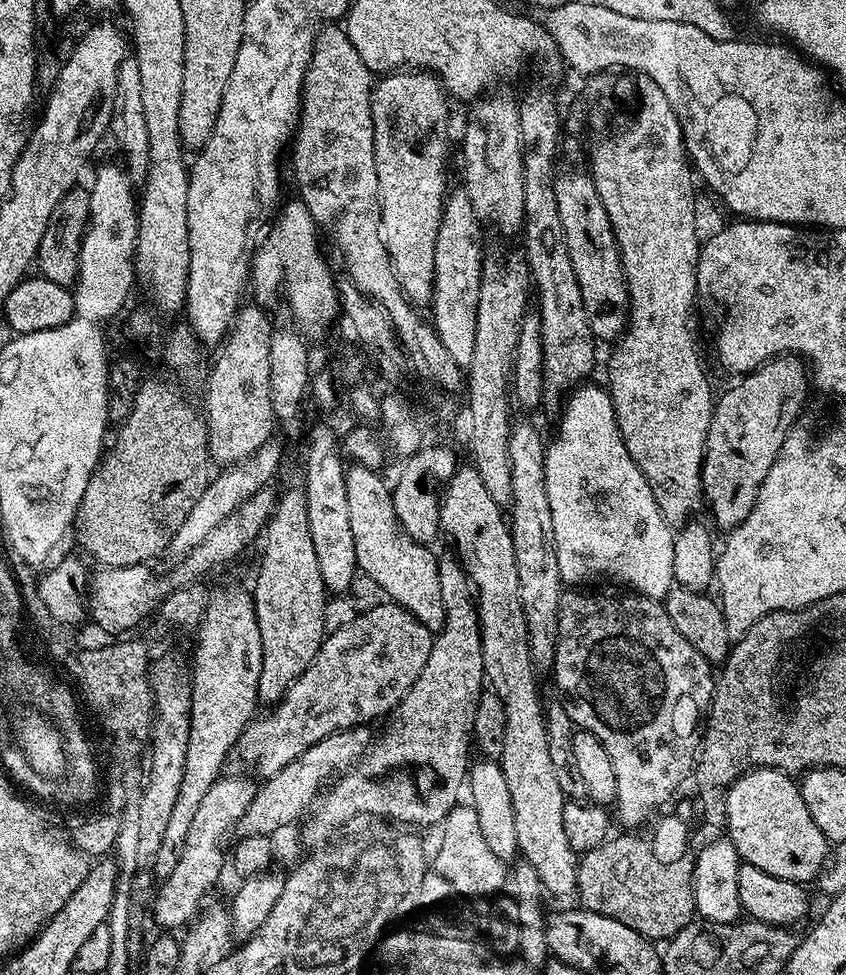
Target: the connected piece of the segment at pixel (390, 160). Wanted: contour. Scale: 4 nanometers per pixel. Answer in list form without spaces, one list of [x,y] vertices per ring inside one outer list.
[[[401,70],[384,74],[375,81],[372,89],[372,121],[374,122],[374,166],[378,170],[378,190],[380,191],[380,233],[386,246],[386,254],[390,254],[390,262],[394,266],[394,274],[398,274],[398,282],[406,294],[406,298],[415,307],[424,310],[431,305],[434,290],[434,244],[438,242],[438,230],[444,213],[444,201],[449,191],[448,184],[448,103],[450,97],[444,91],[439,76],[433,76],[423,70]]]

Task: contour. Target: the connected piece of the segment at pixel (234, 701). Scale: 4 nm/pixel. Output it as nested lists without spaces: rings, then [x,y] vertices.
[[[232,584],[229,588],[220,588],[217,592],[213,591],[208,597],[208,605],[204,611],[204,617],[200,620],[200,627],[195,629],[194,636],[196,636],[196,665],[191,665],[190,679],[192,682],[192,705],[188,713],[190,714],[190,734],[186,742],[186,766],[182,774],[182,782],[178,786],[178,798],[174,802],[174,810],[170,810],[170,818],[166,825],[166,834],[162,834],[162,846],[158,846],[158,854],[154,858],[154,866],[152,867],[153,877],[157,881],[162,881],[174,871],[174,865],[178,862],[178,858],[182,858],[182,850],[186,847],[186,834],[190,830],[190,825],[194,818],[194,814],[198,811],[198,802],[202,802],[202,797],[206,795],[206,790],[210,790],[210,786],[214,786],[214,782],[220,779],[222,773],[225,771],[224,763],[228,760],[228,755],[233,755],[234,749],[240,736],[252,723],[254,717],[257,715],[258,701],[260,695],[258,694],[258,678],[262,674],[262,630],[258,630],[258,618],[256,617],[256,607],[252,601],[251,591],[247,587],[239,588],[238,585]]]

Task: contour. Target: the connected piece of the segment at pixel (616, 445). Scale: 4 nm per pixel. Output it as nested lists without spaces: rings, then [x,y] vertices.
[[[592,382],[585,383],[567,397],[560,418],[560,433],[557,434],[553,444],[551,441],[547,445],[544,454],[544,477],[546,478],[546,494],[550,498],[550,514],[554,514],[554,542],[558,550],[558,574],[561,581],[568,586],[592,586],[588,584],[604,584],[609,580],[612,584],[625,584],[628,587],[625,589],[633,593],[649,596],[652,600],[663,601],[674,587],[674,529],[666,522],[652,493],[652,485],[642,474],[642,470],[638,470],[634,458],[630,458],[626,450],[620,427],[616,424],[616,411],[612,405],[612,397],[603,387],[595,388]]]

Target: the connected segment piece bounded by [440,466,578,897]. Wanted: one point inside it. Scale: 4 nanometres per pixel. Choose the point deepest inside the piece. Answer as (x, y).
(482, 536)

